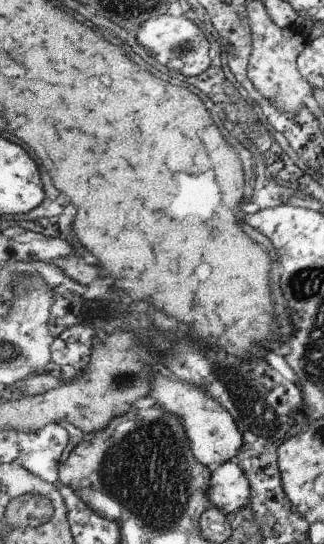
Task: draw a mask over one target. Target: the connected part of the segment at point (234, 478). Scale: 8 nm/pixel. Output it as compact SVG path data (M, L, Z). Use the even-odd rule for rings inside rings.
M234 460L223 462L210 473L207 496L212 506L227 509L230 516L249 506L251 488L244 471Z

